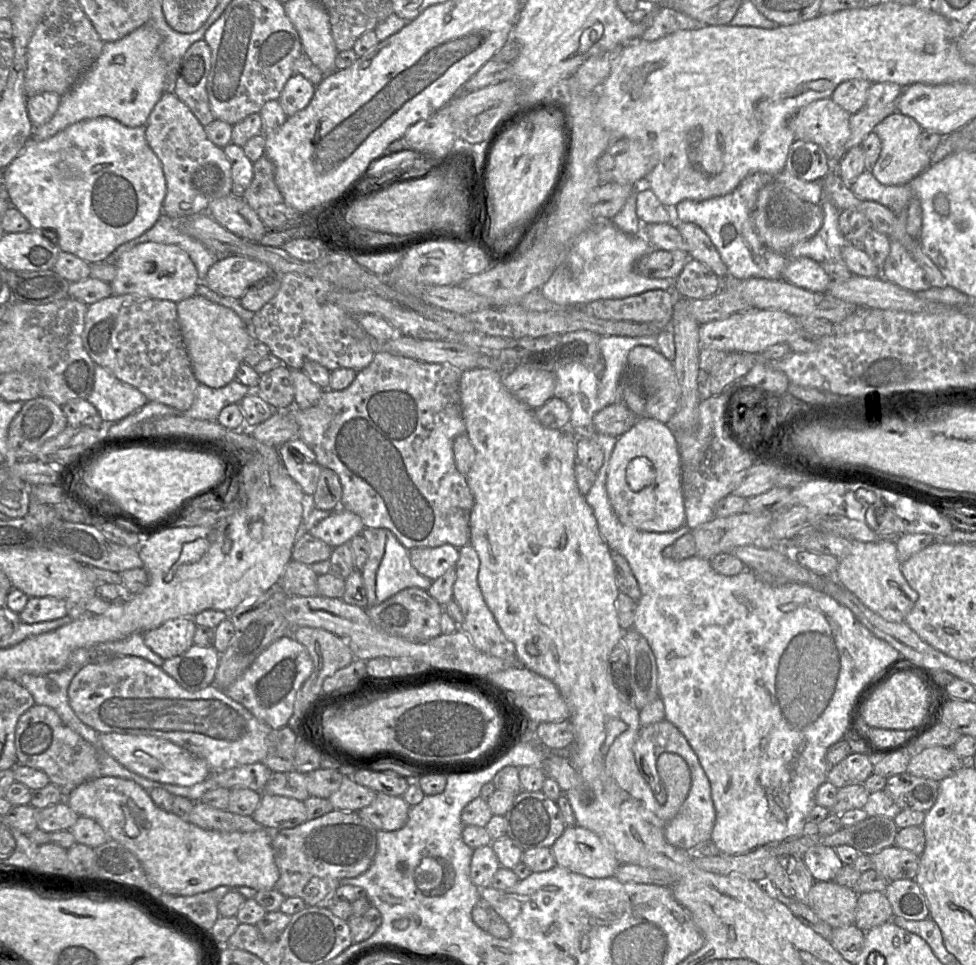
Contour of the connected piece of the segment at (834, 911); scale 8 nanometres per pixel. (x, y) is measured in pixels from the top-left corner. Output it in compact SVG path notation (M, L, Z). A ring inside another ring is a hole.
M815 881L806 905L832 928L853 925L859 893L834 881Z

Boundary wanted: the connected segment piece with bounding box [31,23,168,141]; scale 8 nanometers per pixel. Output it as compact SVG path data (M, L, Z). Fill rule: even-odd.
M146 23L117 41L104 43L102 53L95 64L67 93L61 96L53 117L47 123L34 128L31 138L45 140L69 125L98 117L112 118L127 127L145 127L154 106L168 90L168 71L158 53L160 40L157 31Z

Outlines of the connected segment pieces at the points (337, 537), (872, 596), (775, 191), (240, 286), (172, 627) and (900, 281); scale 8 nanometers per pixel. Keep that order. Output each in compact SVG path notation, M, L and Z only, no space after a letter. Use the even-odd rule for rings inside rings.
M338 508L330 516L316 524L309 533L335 548L349 543L354 536L362 534L364 528L365 526L358 515Z
M852 541L850 552L839 559L834 577L865 606L888 621L903 622L918 600L918 593L901 571L896 542Z
M775 178L767 182L758 194L753 224L760 239L775 252L787 255L793 245L814 236L822 222L820 205L802 200Z
M228 255L210 267L205 284L214 292L241 299L249 287L274 272L266 263L242 255Z
M193 617L170 619L144 632L143 638L154 653L166 660L183 654L193 645L196 627Z
M896 239L890 240L890 252L882 268L884 279L910 292L919 292L931 288L924 270L910 256Z

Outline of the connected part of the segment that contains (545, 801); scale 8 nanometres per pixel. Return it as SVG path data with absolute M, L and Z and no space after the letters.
M542 791L518 792L504 814L506 835L523 851L532 848L552 847L567 827L561 816L557 803L546 797Z

